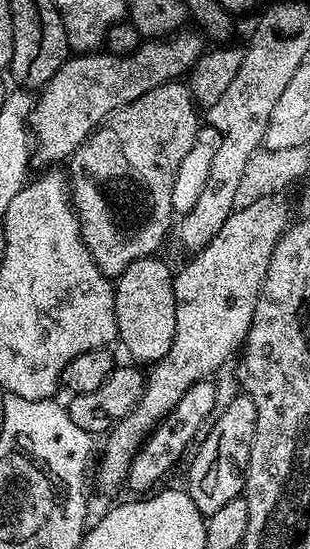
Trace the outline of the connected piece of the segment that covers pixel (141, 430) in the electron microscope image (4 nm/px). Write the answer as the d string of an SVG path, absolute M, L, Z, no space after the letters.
M273 194L271 196L260 197L256 202L247 206L246 209L234 210L230 214L230 218L226 218L226 222L222 222L222 230L218 230L218 234L214 234L214 238L210 238L210 242L205 248L201 248L199 252L195 253L191 257L192 261L185 266L181 272L175 273L172 285L174 286L174 298L176 299L176 325L174 326L174 342L170 346L170 350L160 360L157 360L155 364L151 365L150 371L147 373L144 382L144 393L142 398L134 406L134 410L130 410L130 414L126 414L126 418L122 418L113 428L107 433L106 439L108 441L104 444L104 453L99 453L98 463L95 465L96 476L94 472L94 480L101 484L106 491L112 492L116 487L123 485L128 479L128 471L130 470L130 462L134 458L134 454L144 444L144 438L149 432L153 432L157 426L166 418L166 414L170 414L170 410L174 410L174 406L178 406L178 401L182 399L182 394L186 394L186 390L190 390L190 386L194 386L194 382L199 380L207 380L215 377L216 372L223 364L229 363L233 358L232 351L237 351L238 346L243 345L244 341L248 339L248 331L252 325L252 319L254 318L254 310L256 309L256 303L260 297L260 287L262 282L266 278L266 270L270 266L270 254L274 254L274 246L278 242L278 238L282 238L282 234L288 227L290 227L290 219L288 220L288 204L283 200L283 195Z

